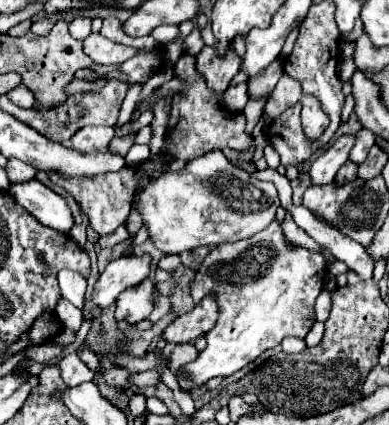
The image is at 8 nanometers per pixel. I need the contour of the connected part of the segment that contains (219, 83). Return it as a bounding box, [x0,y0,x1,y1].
[197,46,241,92]

